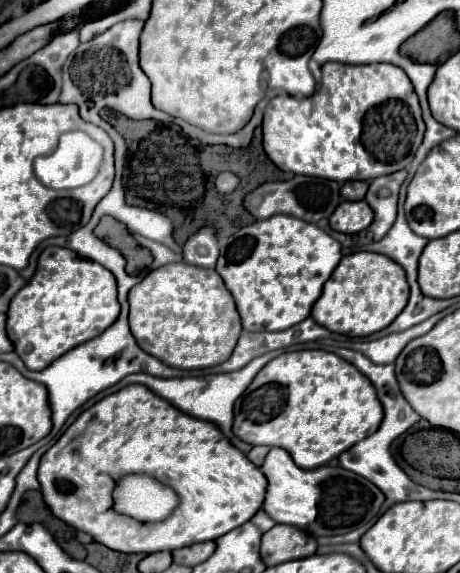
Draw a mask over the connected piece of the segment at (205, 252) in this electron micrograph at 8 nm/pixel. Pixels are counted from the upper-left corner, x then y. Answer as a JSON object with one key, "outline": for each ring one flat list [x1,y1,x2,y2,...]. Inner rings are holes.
{"outline":[[211,225,201,227,183,245,183,261,197,267,215,267,219,257,217,231]]}

